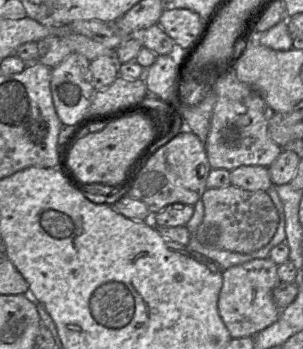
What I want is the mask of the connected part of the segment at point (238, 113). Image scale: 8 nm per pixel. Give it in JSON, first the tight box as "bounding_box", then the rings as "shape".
{"bounding_box":[203,62,282,171],"shape":[[[234,62],[213,70],[203,84],[206,92],[213,91],[216,97],[205,142],[211,168],[231,171],[240,166],[269,167],[282,152],[282,148],[270,138],[268,132],[274,111],[258,93],[238,80]]]}

